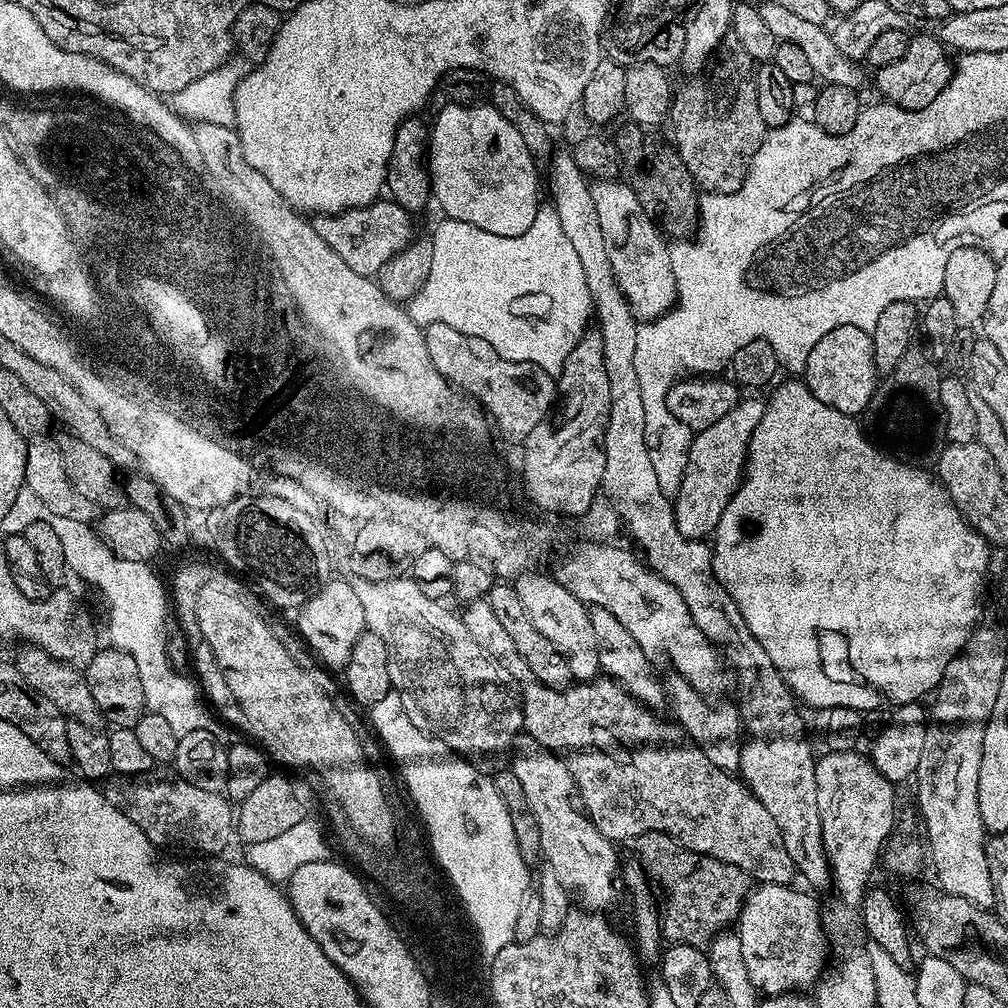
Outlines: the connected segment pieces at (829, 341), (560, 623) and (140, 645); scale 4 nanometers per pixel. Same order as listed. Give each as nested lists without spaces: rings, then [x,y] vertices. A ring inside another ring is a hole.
[[[838,326],[830,330],[830,334],[823,336],[814,350],[810,350],[802,379],[818,402],[826,402],[826,406],[834,406],[834,410],[847,416],[859,417],[860,411],[868,403],[873,403],[878,387],[871,335],[858,326]]]
[[[532,572],[519,575],[514,580],[522,610],[534,622],[534,630],[554,642],[554,646],[570,662],[573,681],[591,682],[601,675],[600,651],[594,634],[594,626],[588,617],[589,609],[566,586],[562,586],[551,575],[538,576]]]
[[[52,516],[51,521],[62,542],[62,550],[66,554],[71,575],[81,576],[86,583],[93,584],[104,595],[104,600],[108,603],[108,636],[112,639],[109,640],[111,647],[134,658],[138,675],[142,678],[142,694],[146,694],[147,711],[162,714],[170,730],[174,730],[179,737],[194,730],[219,733],[221,721],[211,712],[212,717],[200,705],[202,696],[197,685],[192,685],[184,674],[172,668],[168,661],[166,625],[169,623],[167,620],[170,600],[162,600],[166,586],[158,586],[158,582],[138,582],[140,574],[136,572],[136,566],[134,572],[124,572],[122,568],[118,568],[122,566],[118,564],[118,556],[109,548],[99,531],[94,530],[91,523],[83,524],[74,522],[74,518],[57,516]]]

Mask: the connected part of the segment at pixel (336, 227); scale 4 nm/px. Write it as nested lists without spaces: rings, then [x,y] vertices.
[[[382,198],[364,208],[349,208],[344,212],[320,214],[313,219],[315,232],[345,262],[350,270],[363,276],[375,277],[380,268],[411,244],[411,213],[400,207],[395,201]]]

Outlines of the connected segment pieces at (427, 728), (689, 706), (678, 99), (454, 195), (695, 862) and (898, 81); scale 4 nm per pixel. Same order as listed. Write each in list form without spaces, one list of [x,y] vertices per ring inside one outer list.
[[[411,578],[360,580],[356,584],[356,593],[358,602],[362,602],[367,631],[378,634],[388,647],[392,691],[402,698],[402,710],[406,710],[406,718],[410,718],[418,730],[442,741],[465,758],[496,756],[515,742],[516,735],[525,731],[523,707],[500,681],[497,665],[482,651],[478,642],[470,638],[470,630],[466,630],[463,619],[457,613],[455,616],[450,609],[443,608],[445,605],[441,601],[426,598]]]
[[[668,674],[668,677],[663,677],[662,683],[667,703],[670,708],[672,704],[675,721],[683,728],[685,736],[699,746],[702,754],[706,754],[706,758],[710,758],[710,762],[714,762],[718,770],[739,773],[740,759],[744,753],[739,711],[735,707],[715,708],[712,705],[715,703],[709,697],[694,690],[694,686],[690,686],[690,682],[686,682],[686,678],[681,676]]]
[[[735,38],[725,39],[712,59],[689,79],[692,81],[681,92],[679,89],[670,108],[671,123],[676,123],[676,152],[682,158],[686,170],[690,170],[696,187],[704,192],[730,194],[739,190],[748,173],[748,167],[752,165],[752,156],[758,154],[758,146],[762,146],[766,129],[762,122],[762,113],[758,111],[756,70],[757,65],[750,54],[742,50],[742,44]]]
[[[488,102],[478,104],[454,104],[445,103],[445,108],[436,116],[436,121],[431,121],[430,135],[426,145],[426,155],[428,158],[428,172],[432,175],[432,195],[435,203],[440,203],[440,208],[444,211],[443,215],[450,220],[458,222],[470,222],[470,226],[478,226],[478,230],[486,230],[490,234],[498,234],[499,236],[517,236],[526,230],[530,230],[530,226],[536,217],[536,209],[541,207],[540,200],[540,184],[542,188],[542,178],[536,173],[538,162],[533,158],[530,150],[526,148],[526,144],[522,140],[522,135],[515,126],[510,123],[498,110],[492,107]]]
[[[647,832],[646,834],[642,834],[641,836],[636,837],[634,847],[636,847],[636,856],[640,859],[641,865],[639,864],[639,867],[646,873],[647,879],[652,882],[657,880],[657,882],[664,887],[664,896],[668,901],[665,902],[664,908],[662,904],[662,936],[669,945],[689,944],[695,948],[707,949],[708,945],[711,944],[721,932],[731,929],[733,925],[739,921],[740,911],[742,910],[742,906],[746,902],[746,898],[750,891],[750,877],[747,876],[741,868],[734,866],[733,864],[727,864],[721,860],[715,860],[709,856],[703,856],[694,850],[685,848],[684,845],[677,842],[673,836],[666,834],[665,832]]]
[[[935,35],[915,36],[908,41],[906,54],[898,58],[898,62],[890,62],[890,66],[875,69],[876,88],[883,99],[889,104],[895,104],[901,110],[917,112],[920,108],[930,106],[934,98],[952,81],[954,64],[950,59],[949,49],[941,44]]]

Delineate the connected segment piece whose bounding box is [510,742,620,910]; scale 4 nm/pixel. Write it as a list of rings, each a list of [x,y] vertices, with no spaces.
[[[528,742],[520,756],[513,758],[510,769],[518,776],[523,793],[534,810],[547,867],[558,874],[558,882],[562,882],[575,899],[576,896],[580,899],[579,905],[583,909],[608,910],[604,908],[616,900],[616,875],[620,872],[617,845],[605,838],[592,819],[578,807],[576,783],[570,770],[566,770],[563,762],[550,750],[535,742]]]

